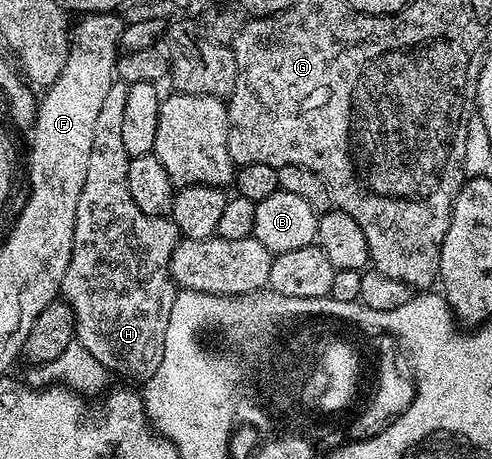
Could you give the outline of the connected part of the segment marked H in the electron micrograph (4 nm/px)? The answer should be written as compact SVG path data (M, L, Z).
M113 80L110 91L106 91L104 102L98 119L94 126L94 144L90 150L90 163L86 167L86 183L82 183L82 195L78 195L78 211L74 219L74 239L72 240L72 250L70 251L70 263L66 267L66 275L60 284L60 291L63 300L67 301L73 311L75 321L75 340L84 348L84 352L92 356L92 360L102 363L103 369L109 374L120 377L133 377L137 383L143 383L149 377L154 377L158 371L158 363L162 363L162 351L164 350L164 340L166 339L166 323L170 319L170 307L174 307L174 299L178 292L178 286L172 279L172 252L176 249L181 240L180 233L176 230L176 224L168 217L155 217L146 215L134 203L130 195L130 187L126 187L126 171L128 170L129 155L126 147L122 144L122 118L126 108L126 95L128 86L123 81Z

